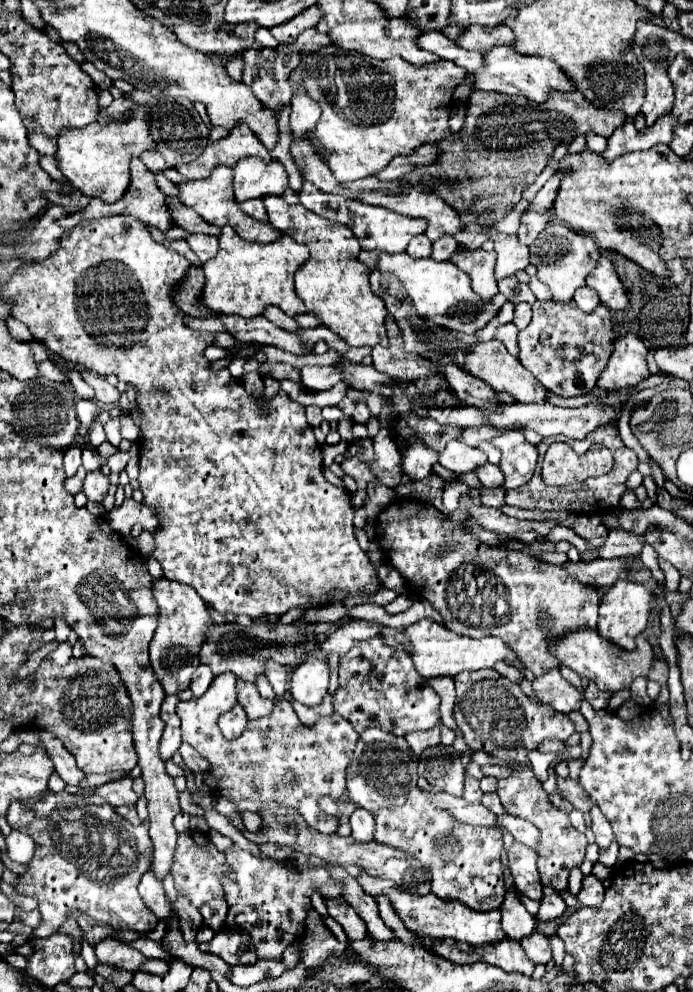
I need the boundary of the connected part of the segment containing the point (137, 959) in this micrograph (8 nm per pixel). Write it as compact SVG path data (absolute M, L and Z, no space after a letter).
M104 938L100 944L96 944L96 958L102 964L112 964L116 968L124 968L130 972L146 970L150 974L164 976L168 972L170 962L168 960L158 960L158 958L146 958L142 952L132 948L126 942L120 942L116 938Z

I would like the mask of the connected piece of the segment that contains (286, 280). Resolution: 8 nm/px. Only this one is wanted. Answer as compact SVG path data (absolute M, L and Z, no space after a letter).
M224 226L218 236L218 254L204 262L204 288L200 302L218 314L240 314L244 318L260 316L266 306L278 306L288 316L304 314L306 308L294 292L294 272L308 260L310 248L298 244L288 234L272 244L242 240L232 228Z

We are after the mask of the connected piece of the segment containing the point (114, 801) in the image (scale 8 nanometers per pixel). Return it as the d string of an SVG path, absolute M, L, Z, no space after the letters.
M124 778L120 782L108 782L96 788L80 788L80 786L66 786L68 794L80 794L90 804L104 804L110 802L110 806L136 806L138 796L132 790L132 778Z

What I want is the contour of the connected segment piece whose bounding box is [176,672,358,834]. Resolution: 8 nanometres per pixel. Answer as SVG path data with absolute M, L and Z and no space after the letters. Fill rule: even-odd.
M232 672L220 674L212 680L204 696L178 702L176 712L182 720L182 742L188 742L210 760L212 774L220 778L218 792L234 800L240 810L256 814L264 804L278 802L298 810L314 830L334 834L338 828L338 818L320 812L316 798L322 794L338 798L346 790L346 766L350 764L358 732L338 714L318 719L315 727L303 726L292 704L288 700L278 700L272 716L248 724L240 738L226 740L223 735L218 735L218 718L236 706L236 682L238 680L232 676ZM286 770L292 770L298 776L296 790L282 784Z

